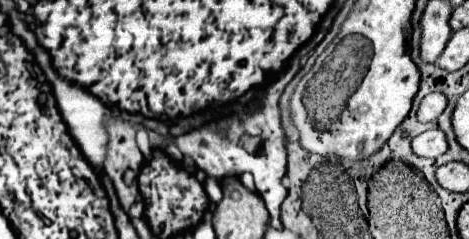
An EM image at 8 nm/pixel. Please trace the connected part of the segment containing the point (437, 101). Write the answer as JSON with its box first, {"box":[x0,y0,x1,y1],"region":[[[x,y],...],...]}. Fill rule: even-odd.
{"box":[417,92,447,122],"region":[[[433,92],[433,94],[425,96],[417,110],[419,122],[431,122],[431,120],[439,118],[441,112],[445,110],[445,106],[447,106],[447,98],[441,92]]]}

